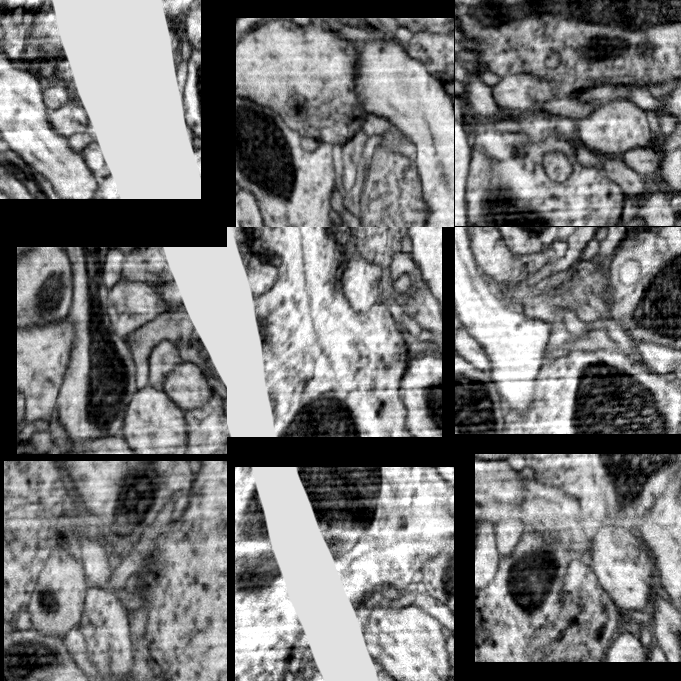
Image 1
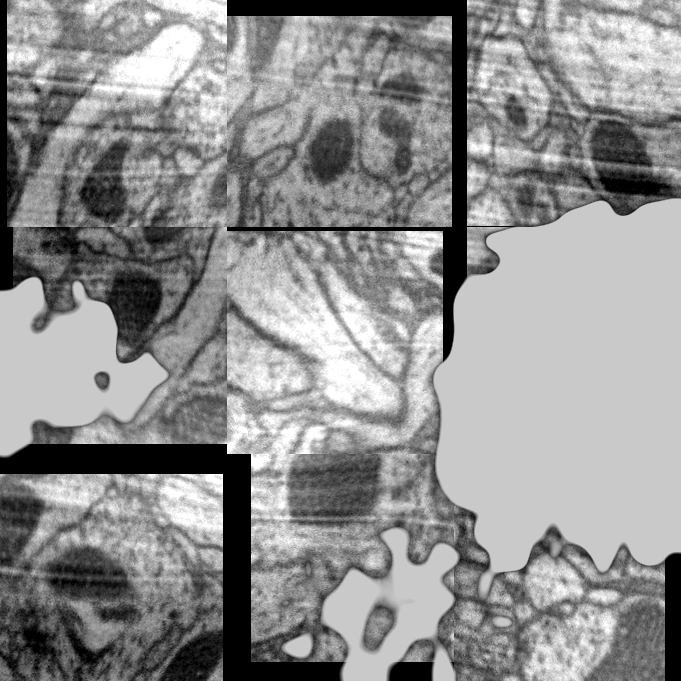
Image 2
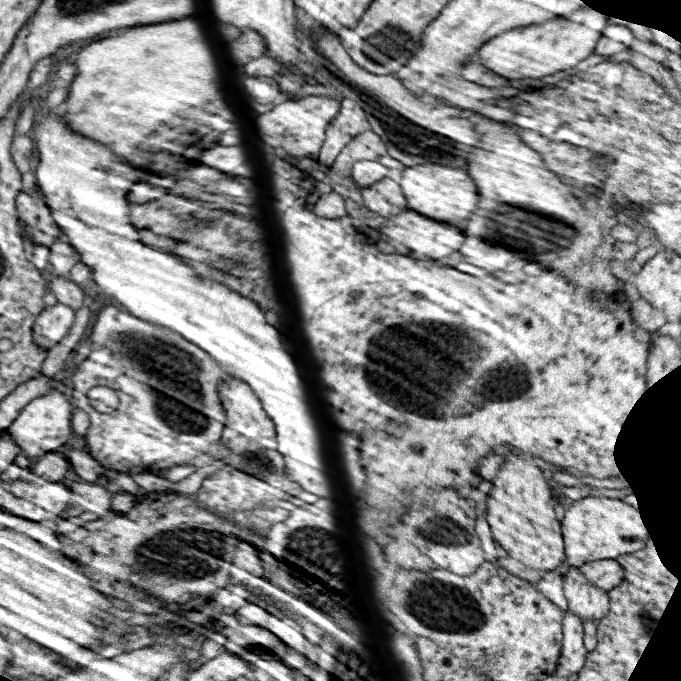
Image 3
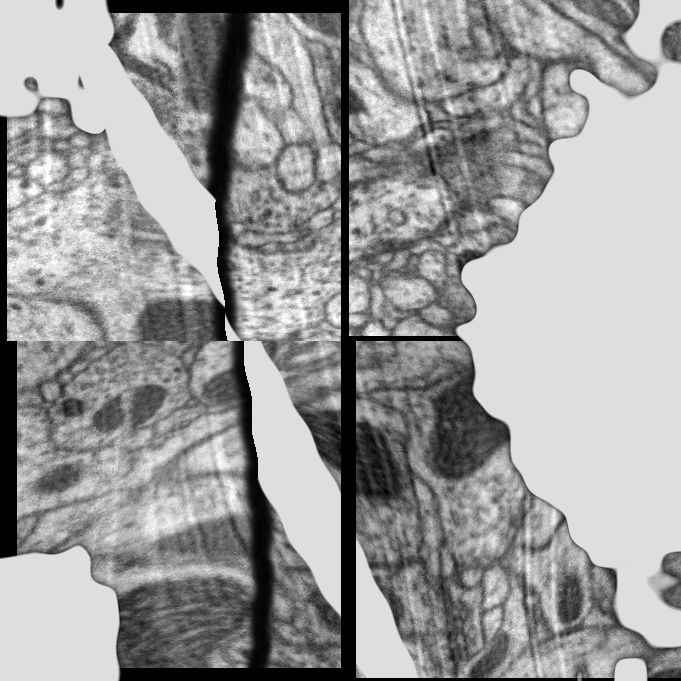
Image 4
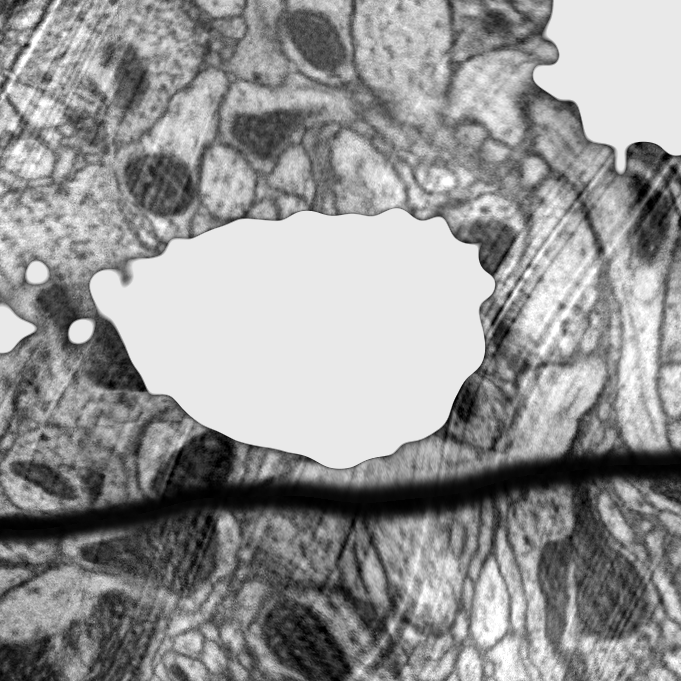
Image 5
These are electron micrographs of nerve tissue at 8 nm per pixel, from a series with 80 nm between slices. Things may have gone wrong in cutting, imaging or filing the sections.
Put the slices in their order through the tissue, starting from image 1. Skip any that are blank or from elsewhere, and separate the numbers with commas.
1, 3, 5, 2, 4

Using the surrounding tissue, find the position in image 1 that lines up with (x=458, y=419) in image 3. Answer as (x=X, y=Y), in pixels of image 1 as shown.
(x=359, y=544)

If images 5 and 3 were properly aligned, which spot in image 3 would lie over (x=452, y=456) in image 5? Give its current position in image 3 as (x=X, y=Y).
(x=179, y=274)

